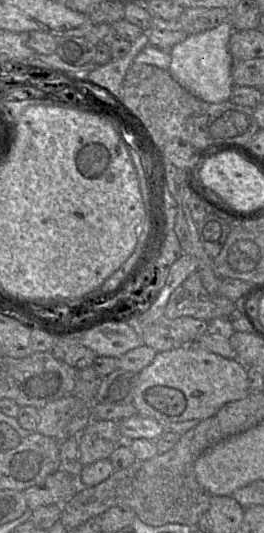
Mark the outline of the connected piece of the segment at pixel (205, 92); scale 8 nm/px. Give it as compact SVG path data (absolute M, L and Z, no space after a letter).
M229 21L197 34L188 35L185 40L170 50L169 73L172 78L193 96L207 103L217 104L230 100L232 88L232 67L234 58L229 52L228 43L233 26Z

